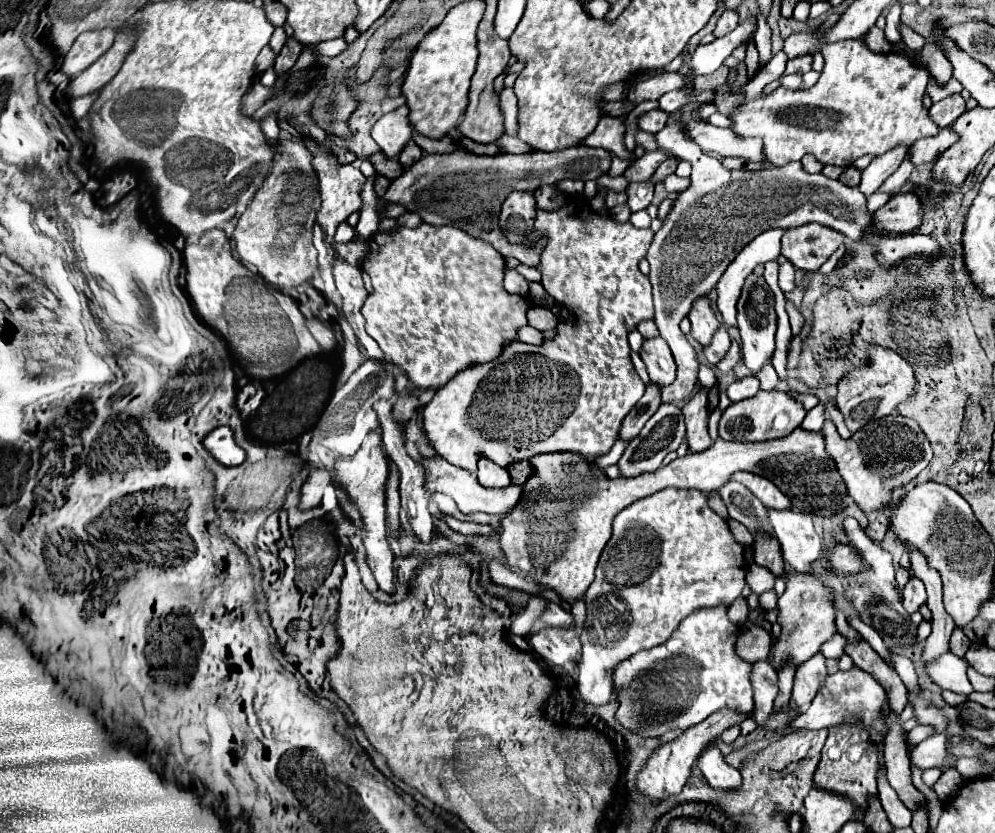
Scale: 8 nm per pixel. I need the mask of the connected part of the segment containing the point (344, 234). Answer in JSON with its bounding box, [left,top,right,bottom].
[334,221,356,243]

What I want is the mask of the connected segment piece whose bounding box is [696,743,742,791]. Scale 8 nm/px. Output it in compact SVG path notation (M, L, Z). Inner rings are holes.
M716 743L712 745L706 745L704 751L700 753L698 761L696 761L696 767L702 771L704 779L716 787L716 789L722 789L722 791L728 791L728 789L736 789L740 785L740 773L738 769L730 767L724 759L724 755L720 753L720 749L716 747Z

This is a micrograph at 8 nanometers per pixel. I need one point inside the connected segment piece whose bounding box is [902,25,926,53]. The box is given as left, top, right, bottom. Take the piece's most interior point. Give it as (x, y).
(914, 42)

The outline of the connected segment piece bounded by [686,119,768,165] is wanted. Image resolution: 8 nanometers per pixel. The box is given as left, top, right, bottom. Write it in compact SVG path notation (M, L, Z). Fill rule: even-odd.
M686 119L688 133L698 141L704 153L720 157L740 157L754 163L766 163L768 159L762 151L762 141L758 137L740 137L732 129L720 129L714 125L704 125Z

